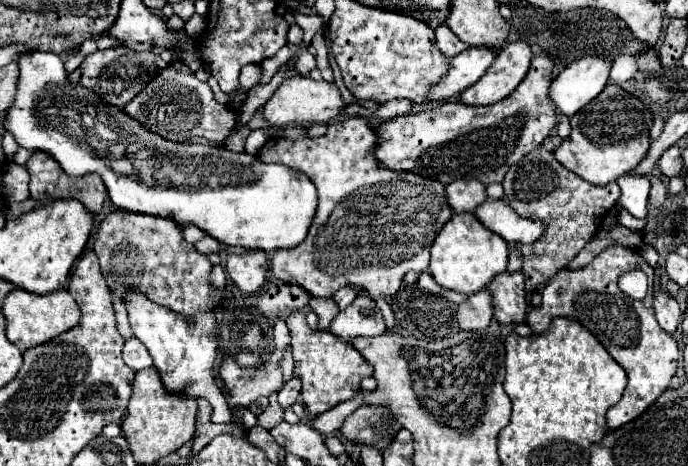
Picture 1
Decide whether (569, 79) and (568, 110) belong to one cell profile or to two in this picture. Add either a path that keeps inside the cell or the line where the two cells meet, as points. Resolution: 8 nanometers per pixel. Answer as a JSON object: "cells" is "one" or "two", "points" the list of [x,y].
{"cells":"one","points":[[574,95]]}

